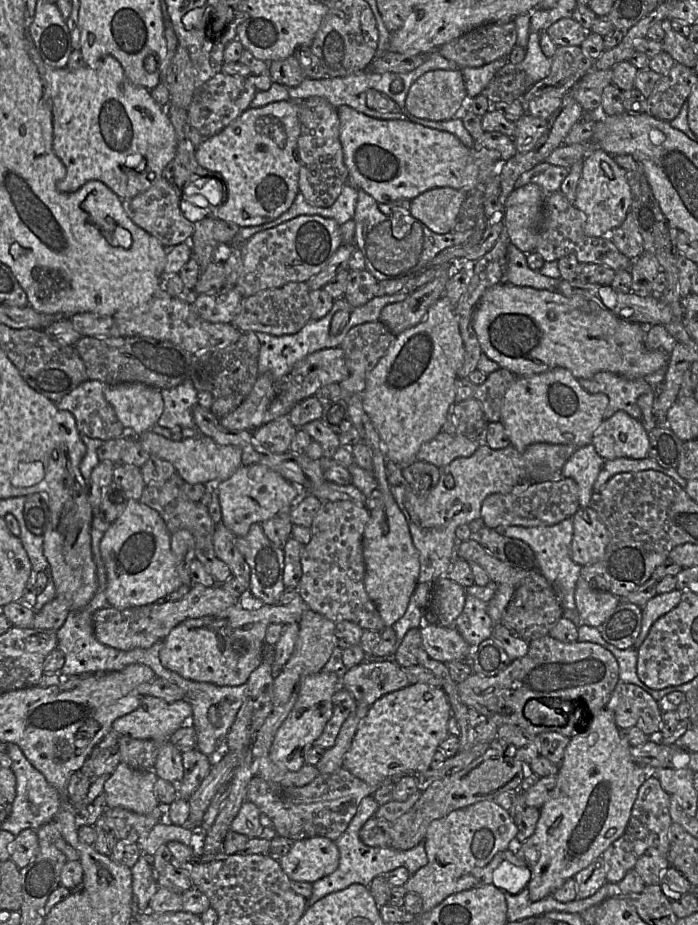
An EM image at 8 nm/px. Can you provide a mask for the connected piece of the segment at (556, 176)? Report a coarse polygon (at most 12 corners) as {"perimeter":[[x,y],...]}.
{"perimeter":[[543,161],[517,179],[536,184],[547,197],[560,190],[568,168]]}

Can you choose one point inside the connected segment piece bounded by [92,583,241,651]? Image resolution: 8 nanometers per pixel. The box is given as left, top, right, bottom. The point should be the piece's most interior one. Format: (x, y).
(126, 629)

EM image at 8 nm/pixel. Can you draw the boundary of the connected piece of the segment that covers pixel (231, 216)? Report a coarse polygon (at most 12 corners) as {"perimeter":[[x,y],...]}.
{"perimeter":[[299,103],[249,107],[195,150],[218,220],[275,220],[299,192]]}

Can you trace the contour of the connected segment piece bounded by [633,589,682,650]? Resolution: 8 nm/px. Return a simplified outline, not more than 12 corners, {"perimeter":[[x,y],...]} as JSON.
{"perimeter":[[678,589],[657,594],[642,607],[642,645],[655,621],[678,605]]}

